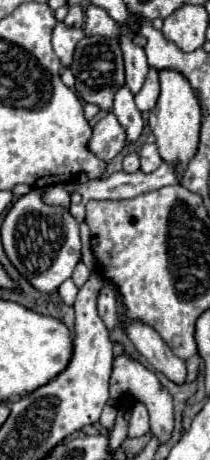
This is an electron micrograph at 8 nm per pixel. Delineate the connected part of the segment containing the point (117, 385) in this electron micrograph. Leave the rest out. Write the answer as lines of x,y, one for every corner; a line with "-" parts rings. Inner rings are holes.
122,356
122,360
114,360
114,368
112,368
112,378
110,378
110,396
112,398
120,398
124,394
130,394
136,402
146,404
148,414
150,414
150,430
152,434
158,438
160,444
168,444
172,438
172,430
174,430
174,408
172,408
172,396
162,388
162,384
158,382
156,374
150,372
148,368
144,368
138,360
134,360
130,356
130,360
126,360
126,356

